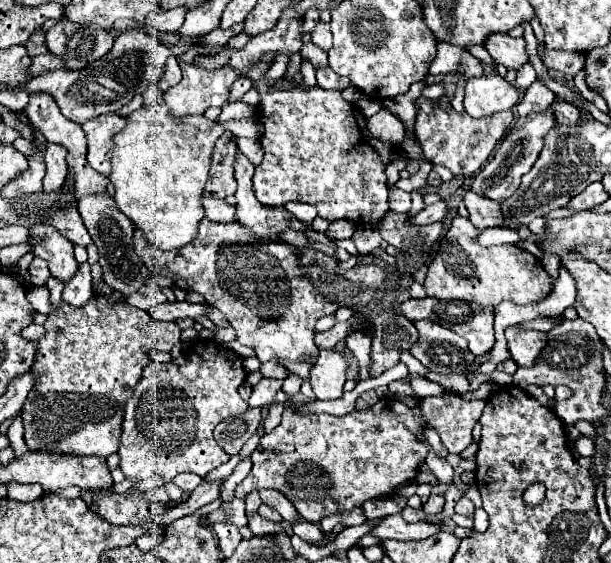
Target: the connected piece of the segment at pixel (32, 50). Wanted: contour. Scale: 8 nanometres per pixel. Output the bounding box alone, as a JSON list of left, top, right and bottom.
[26,27,48,57]

